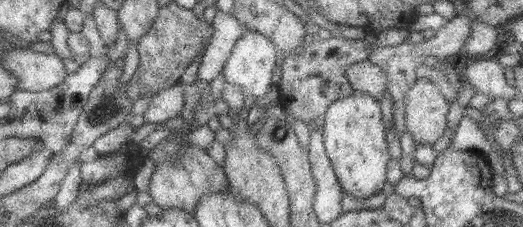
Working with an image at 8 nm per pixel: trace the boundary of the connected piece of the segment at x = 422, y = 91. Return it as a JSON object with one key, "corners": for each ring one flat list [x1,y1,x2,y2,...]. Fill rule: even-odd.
{"corners":[[417,78,413,86,407,90,404,98,404,117,406,131,411,134,415,144,437,142,445,132,447,126,447,109,449,104,443,99,439,89,429,78]]}

